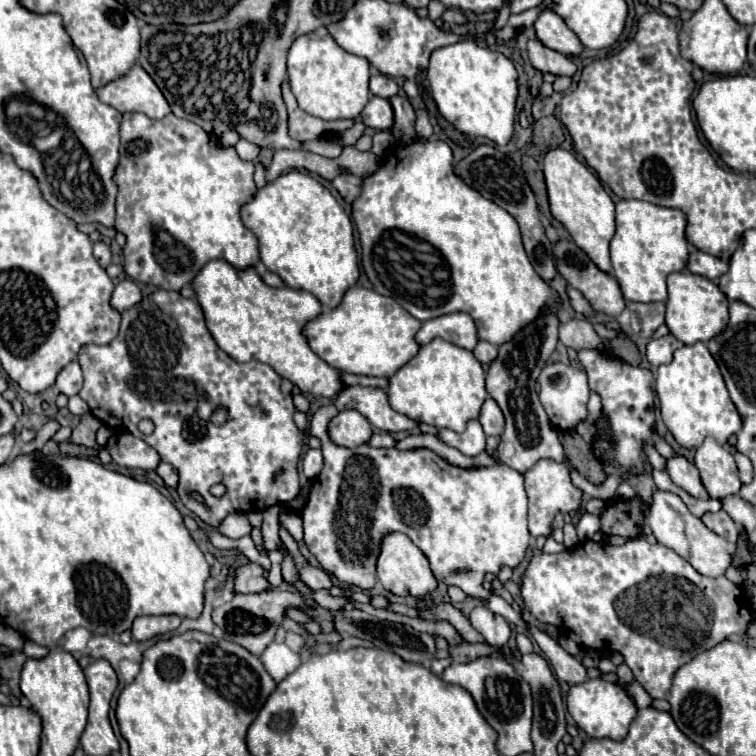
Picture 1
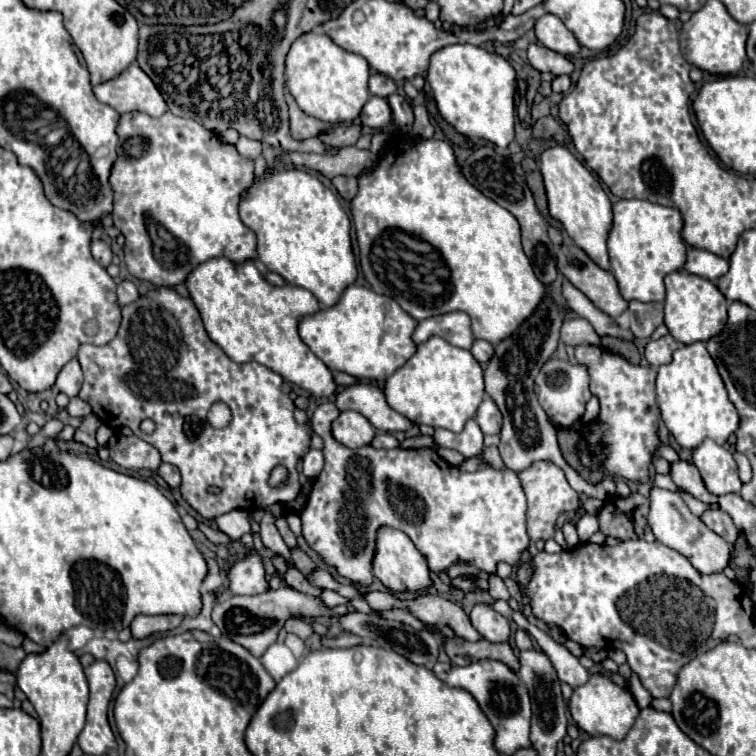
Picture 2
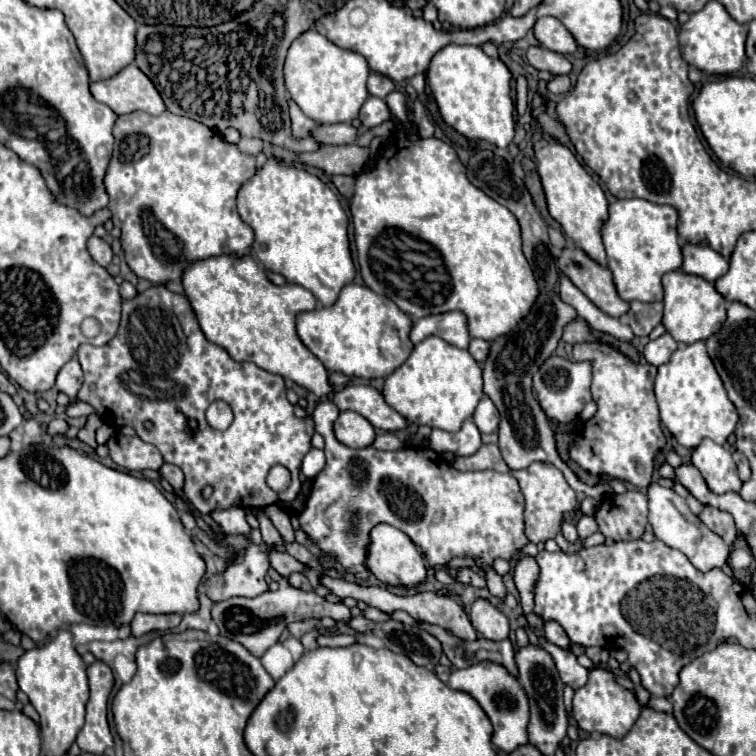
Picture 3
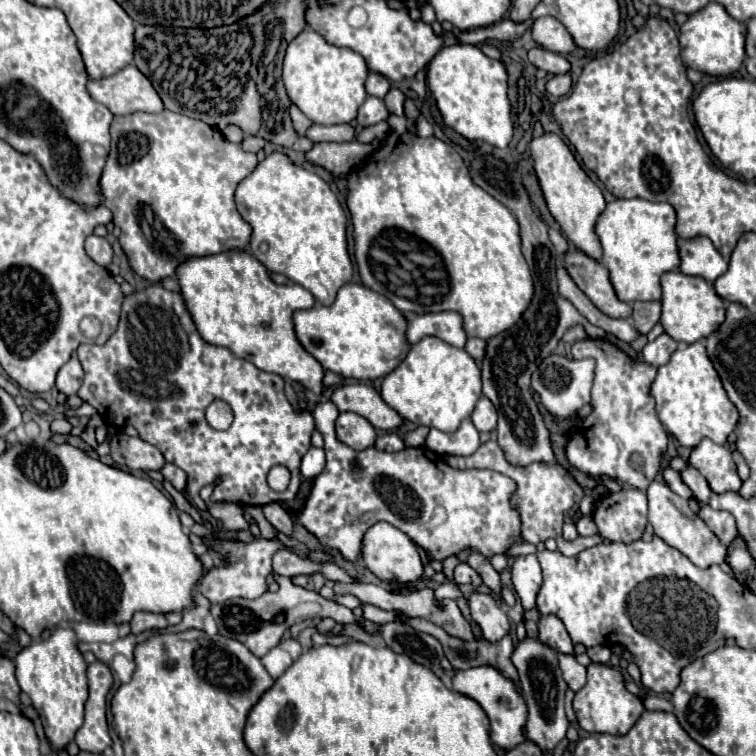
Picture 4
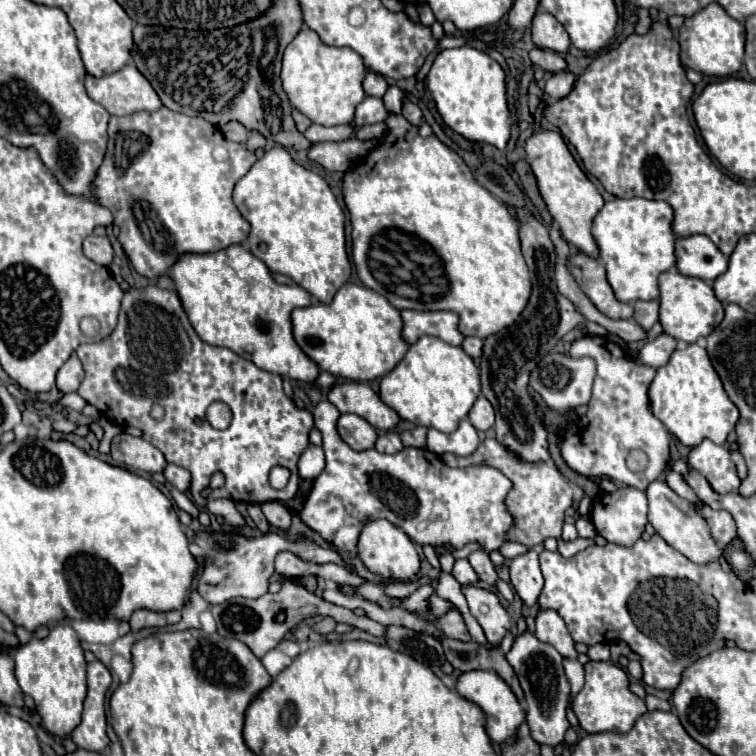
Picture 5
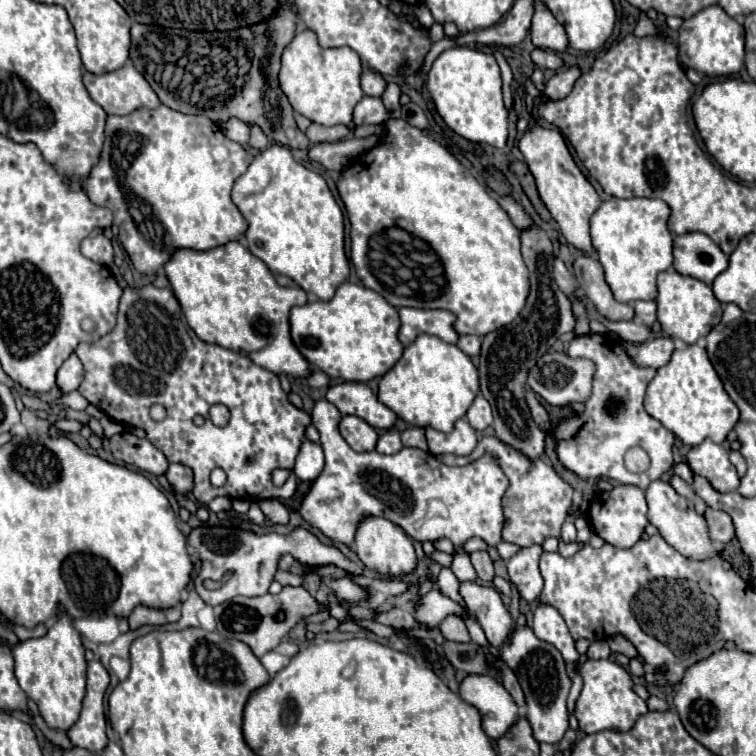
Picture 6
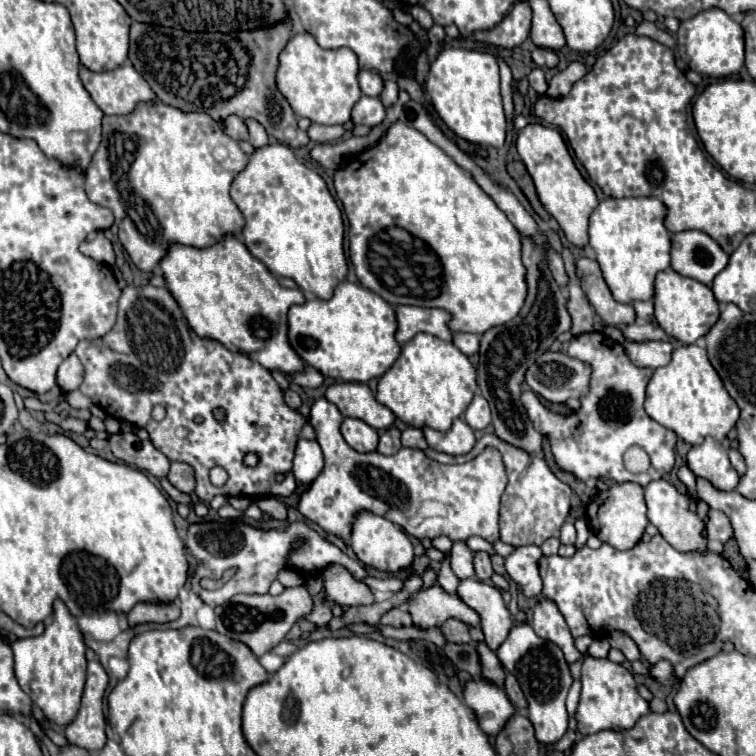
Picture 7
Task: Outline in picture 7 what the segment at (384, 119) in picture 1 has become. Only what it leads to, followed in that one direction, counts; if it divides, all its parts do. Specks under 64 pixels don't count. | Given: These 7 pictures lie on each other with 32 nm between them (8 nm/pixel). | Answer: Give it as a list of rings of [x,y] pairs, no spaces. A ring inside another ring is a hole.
[[[362,96],[354,110],[352,110],[352,122],[354,124],[366,124],[366,126],[378,126],[386,118],[386,108],[380,102],[380,98]]]

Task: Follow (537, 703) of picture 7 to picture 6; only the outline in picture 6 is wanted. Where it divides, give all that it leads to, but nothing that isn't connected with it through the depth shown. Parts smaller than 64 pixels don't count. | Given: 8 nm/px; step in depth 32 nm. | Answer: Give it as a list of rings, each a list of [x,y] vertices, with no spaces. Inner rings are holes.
[[[518,628],[512,634],[510,646],[500,646],[498,648],[500,656],[504,662],[514,670],[518,676],[518,682],[524,690],[528,712],[526,720],[532,726],[534,738],[538,742],[548,742],[548,744],[558,744],[568,730],[568,710],[566,710],[566,698],[570,692],[570,680],[566,674],[564,658],[562,654],[548,642],[542,642],[534,636],[532,628]]]

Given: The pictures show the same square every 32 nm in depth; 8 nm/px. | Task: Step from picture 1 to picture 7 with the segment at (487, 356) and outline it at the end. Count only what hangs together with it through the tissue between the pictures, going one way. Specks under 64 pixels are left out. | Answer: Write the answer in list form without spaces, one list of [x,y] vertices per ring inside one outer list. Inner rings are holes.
[[[454,334],[454,344],[458,350],[462,350],[466,356],[478,354],[480,348],[480,338],[476,334]]]

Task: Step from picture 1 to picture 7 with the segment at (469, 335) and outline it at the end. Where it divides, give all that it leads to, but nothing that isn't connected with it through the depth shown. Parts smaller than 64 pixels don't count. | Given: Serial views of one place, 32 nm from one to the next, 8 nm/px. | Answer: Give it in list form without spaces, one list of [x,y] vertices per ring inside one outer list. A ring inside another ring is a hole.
[[[400,306],[400,308],[396,308],[396,316],[398,316],[396,340],[400,344],[408,344],[408,340],[412,340],[420,332],[428,332],[432,336],[446,340],[446,342],[454,340],[454,334],[448,326],[452,316],[444,310]]]

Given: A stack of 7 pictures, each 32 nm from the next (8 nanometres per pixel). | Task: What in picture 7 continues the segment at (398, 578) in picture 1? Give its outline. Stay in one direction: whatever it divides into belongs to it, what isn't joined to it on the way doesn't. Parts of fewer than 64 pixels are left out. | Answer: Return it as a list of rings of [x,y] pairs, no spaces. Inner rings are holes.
[[[360,512],[360,516],[356,516],[356,524],[352,526],[350,546],[362,564],[376,568],[380,572],[410,570],[412,562],[414,562],[414,548],[412,548],[410,538],[406,536],[406,532],[398,524],[392,524],[390,520],[370,514],[370,512]]]

